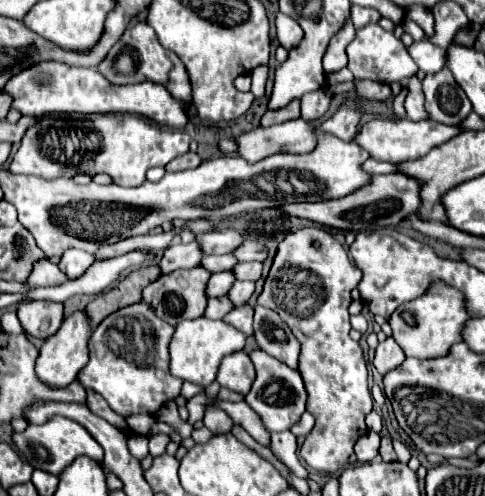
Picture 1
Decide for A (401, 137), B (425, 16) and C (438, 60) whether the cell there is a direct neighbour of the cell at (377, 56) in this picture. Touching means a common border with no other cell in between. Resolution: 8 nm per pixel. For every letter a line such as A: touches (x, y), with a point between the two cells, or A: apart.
A: apart
B: apart
C: touches (411, 58)

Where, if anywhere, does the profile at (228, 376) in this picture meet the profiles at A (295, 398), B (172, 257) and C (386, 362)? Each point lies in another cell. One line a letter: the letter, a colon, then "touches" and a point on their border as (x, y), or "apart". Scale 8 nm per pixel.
A: touches (255, 374)
B: apart
C: apart

